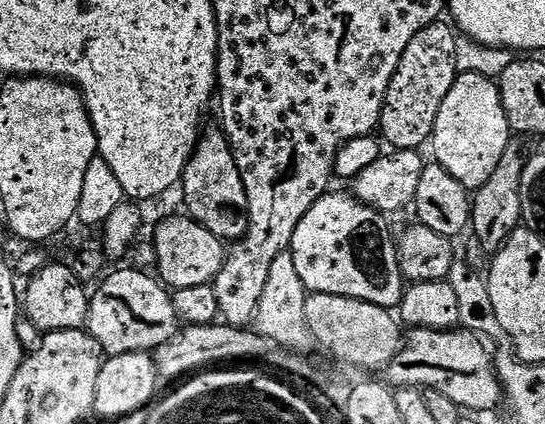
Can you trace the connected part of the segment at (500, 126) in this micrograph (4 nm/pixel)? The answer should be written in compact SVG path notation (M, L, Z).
M458 74L453 81L451 92L447 92L447 100L439 108L439 116L435 120L435 128L431 139L436 165L442 166L445 171L460 184L464 190L476 192L491 180L497 170L502 169L505 158L505 149L509 146L511 131L509 121L503 108L500 85L494 79L477 74Z

